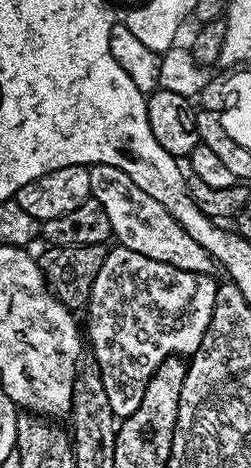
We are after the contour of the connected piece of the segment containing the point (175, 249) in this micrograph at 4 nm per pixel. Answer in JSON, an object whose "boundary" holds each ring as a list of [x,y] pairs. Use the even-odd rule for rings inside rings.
{"boundary":[[[93,163],[88,167],[90,173],[91,198],[106,209],[106,217],[110,217],[112,234],[115,242],[121,247],[130,249],[134,253],[142,253],[142,257],[150,257],[154,261],[162,261],[166,265],[174,265],[174,269],[186,269],[190,273],[202,273],[203,275],[212,275],[214,269],[214,260],[212,256],[170,217],[150,193],[142,193],[134,181],[122,169],[114,169],[114,165],[102,165]]]}

